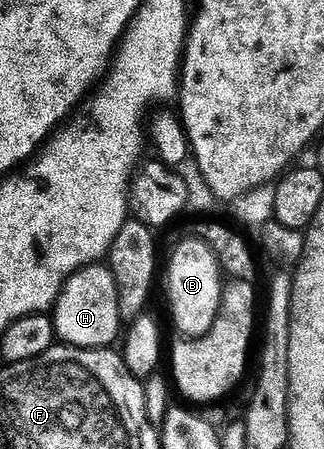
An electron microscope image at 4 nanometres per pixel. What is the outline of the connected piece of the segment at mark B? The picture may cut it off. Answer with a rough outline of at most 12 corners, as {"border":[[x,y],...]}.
{"border":[[183,240],[167,268],[171,320],[211,329],[225,273],[206,240]]}

